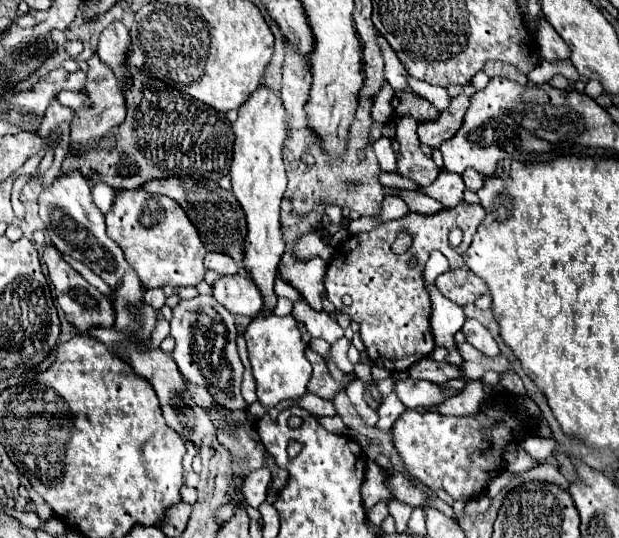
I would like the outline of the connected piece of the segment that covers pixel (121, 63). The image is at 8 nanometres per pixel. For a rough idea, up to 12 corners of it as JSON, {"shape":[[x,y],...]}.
{"shape":[[113,21],[95,51],[121,83],[129,47],[127,27]]}

